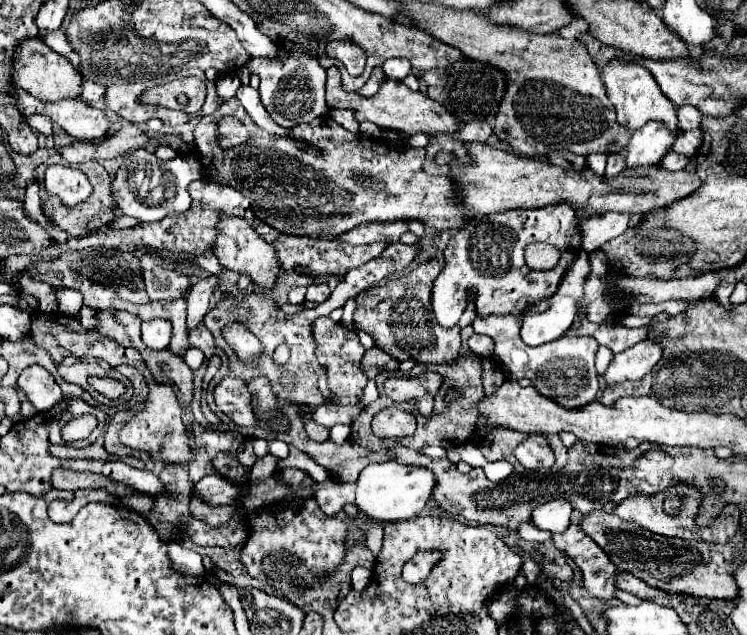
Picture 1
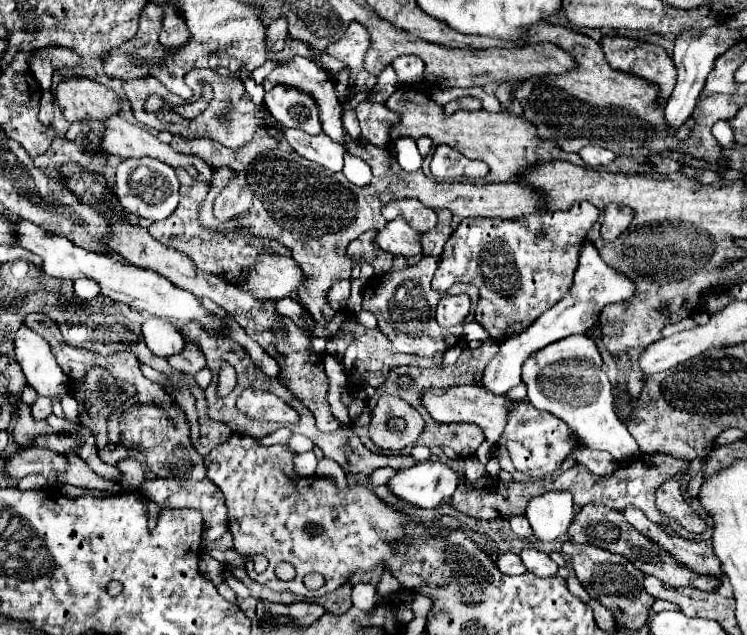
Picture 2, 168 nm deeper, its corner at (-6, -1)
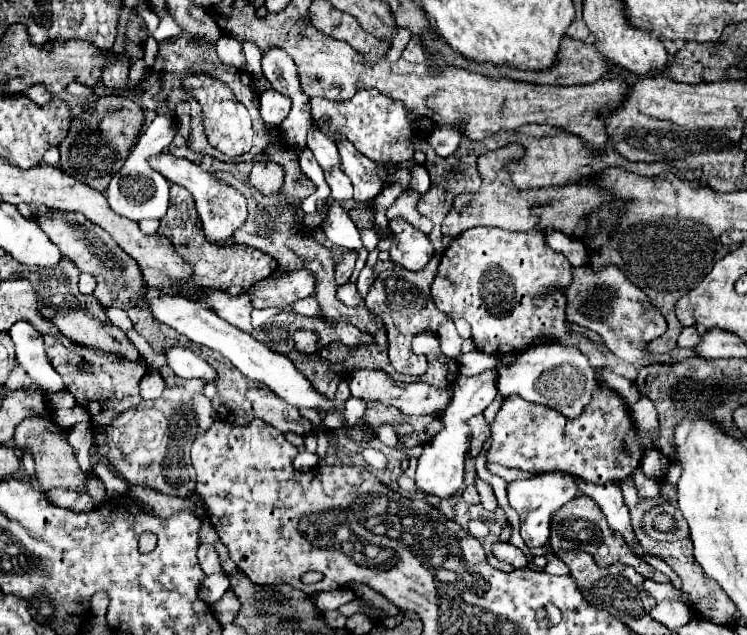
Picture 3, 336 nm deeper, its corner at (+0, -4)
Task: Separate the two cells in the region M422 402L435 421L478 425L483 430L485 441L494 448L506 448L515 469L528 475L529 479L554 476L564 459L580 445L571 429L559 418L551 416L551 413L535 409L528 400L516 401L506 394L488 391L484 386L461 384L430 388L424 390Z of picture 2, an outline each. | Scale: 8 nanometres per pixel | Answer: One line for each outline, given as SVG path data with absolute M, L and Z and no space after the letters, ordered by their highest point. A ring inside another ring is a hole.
M459 385L447 388L430 388L424 390L422 396L424 408L427 409L433 420L441 423L471 423L478 425L483 430L485 441L494 448L502 438L507 420L515 405L516 400L506 394L495 394L484 386Z
M528 400L516 401L513 405L505 431L497 444L508 450L515 469L528 475L529 479L554 476L564 459L579 445L579 440L563 421L551 416L551 413L535 409Z

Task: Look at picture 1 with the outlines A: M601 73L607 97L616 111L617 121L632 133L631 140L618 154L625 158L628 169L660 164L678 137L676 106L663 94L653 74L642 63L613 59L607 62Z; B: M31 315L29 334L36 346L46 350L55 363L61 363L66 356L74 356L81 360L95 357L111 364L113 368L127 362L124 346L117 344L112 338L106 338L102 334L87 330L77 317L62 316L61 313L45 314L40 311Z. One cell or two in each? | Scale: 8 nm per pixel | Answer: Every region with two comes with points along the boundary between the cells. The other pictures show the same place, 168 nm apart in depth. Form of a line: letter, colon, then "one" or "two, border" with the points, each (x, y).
A: two, border (678, 131), (671, 130), (659, 119), (651, 119), (632, 133)
B: one

